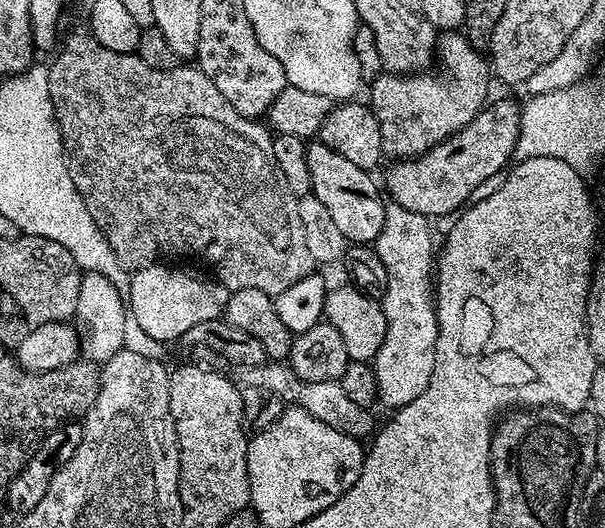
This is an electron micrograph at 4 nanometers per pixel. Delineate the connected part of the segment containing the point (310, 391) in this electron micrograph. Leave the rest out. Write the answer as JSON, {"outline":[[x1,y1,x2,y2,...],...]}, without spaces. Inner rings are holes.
{"outline":[[267,360,260,366,250,366,247,371,246,379,244,379,245,385,268,388,268,392,280,396,283,403,294,403,304,408,304,412,316,416,320,424,328,424,328,428,336,428,336,432,344,432,344,436,366,440,375,433,374,418,369,414,371,411,347,397,340,382,334,378,319,382,304,382,295,376,289,365,278,360]]}

